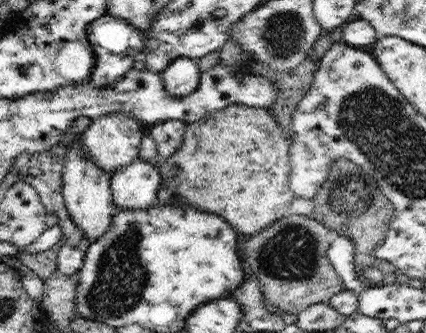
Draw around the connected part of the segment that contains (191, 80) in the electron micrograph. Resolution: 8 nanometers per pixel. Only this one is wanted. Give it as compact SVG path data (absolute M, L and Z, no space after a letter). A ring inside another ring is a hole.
M179 57L162 72L163 85L171 95L187 96L199 86L200 73L196 59Z

